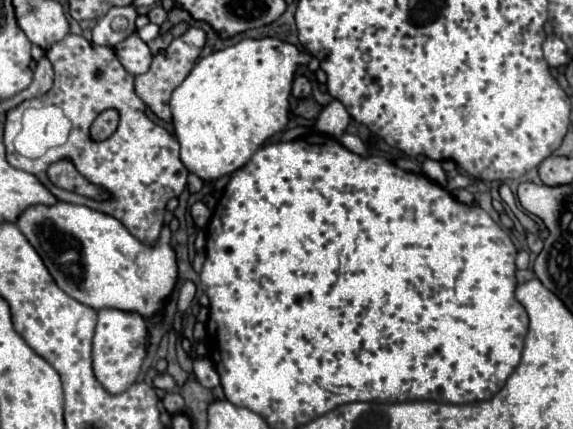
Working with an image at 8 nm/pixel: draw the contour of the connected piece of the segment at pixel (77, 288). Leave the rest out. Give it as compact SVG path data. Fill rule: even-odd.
M58 201L54 205L32 205L20 213L16 225L26 235L30 245L38 251L58 287L92 309L112 307L122 311L136 311L146 319L158 319L158 311L164 299L174 289L178 267L171 246L172 232L167 225L162 228L158 243L148 247L142 245L136 237L132 237L128 229L112 215L88 209L86 205L74 205L64 201Z

